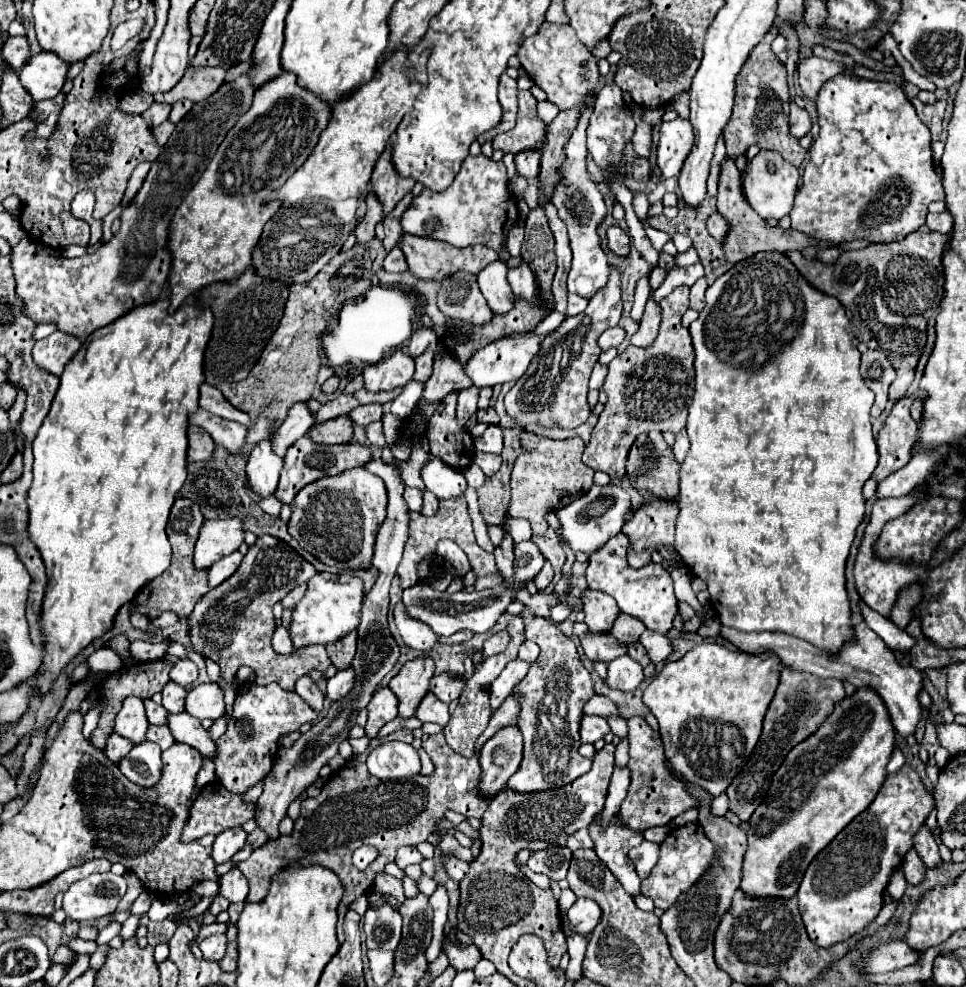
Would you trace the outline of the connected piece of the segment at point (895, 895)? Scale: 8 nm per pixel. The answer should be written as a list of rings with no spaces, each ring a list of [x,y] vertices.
[[[900,866],[891,875],[887,891],[895,901],[902,898],[907,887],[907,882],[904,877],[903,869]]]

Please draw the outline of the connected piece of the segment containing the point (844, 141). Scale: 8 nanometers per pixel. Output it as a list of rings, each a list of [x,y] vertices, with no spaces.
[[[839,74],[831,80],[827,80],[823,84],[823,88],[819,90],[817,96],[817,112],[819,112],[819,136],[813,142],[811,150],[809,150],[809,164],[805,166],[803,172],[803,186],[799,188],[797,196],[795,196],[795,204],[791,210],[791,228],[797,232],[803,232],[807,236],[819,238],[819,240],[829,240],[829,242],[853,242],[853,240],[869,240],[869,242],[897,242],[903,240],[905,236],[909,236],[911,232],[915,232],[919,226],[925,224],[925,216],[927,216],[927,206],[935,200],[945,200],[945,192],[943,192],[943,184],[941,178],[935,172],[933,166],[933,158],[931,158],[931,134],[929,128],[917,118],[917,112],[913,108],[913,104],[905,98],[903,90],[899,84],[881,84],[875,80],[861,80],[857,76],[845,76]]]

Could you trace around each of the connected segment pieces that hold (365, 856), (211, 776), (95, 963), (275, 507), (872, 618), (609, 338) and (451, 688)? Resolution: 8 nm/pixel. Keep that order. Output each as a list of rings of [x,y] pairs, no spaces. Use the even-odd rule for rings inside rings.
[[[361,846],[353,852],[353,866],[365,870],[377,858],[377,850],[373,846]]]
[[[203,759],[203,766],[197,775],[195,789],[201,790],[206,784],[211,783],[215,779],[215,765],[213,760]]]
[[[103,944],[103,946],[99,946],[99,948],[97,948],[97,952],[95,952],[95,954],[91,954],[91,958],[89,958],[89,968],[91,968],[91,970],[99,970],[99,968],[103,966],[107,950],[109,950],[109,946],[107,946],[107,944]]]
[[[269,496],[269,498],[265,498],[265,500],[259,500],[257,502],[259,504],[259,508],[263,510],[263,512],[267,512],[269,516],[279,516],[279,510],[281,510],[281,502],[275,498],[275,496]]]
[[[861,602],[861,614],[865,618],[865,624],[891,648],[891,650],[909,650],[915,640],[905,632],[905,630],[899,630],[889,618],[883,618],[881,614],[873,612],[867,604]]]
[[[615,326],[615,328],[609,328],[601,334],[599,346],[601,346],[601,350],[607,350],[611,346],[619,346],[623,342],[623,338],[625,338],[625,330],[621,326]]]
[[[440,674],[431,678],[429,690],[441,700],[441,702],[451,702],[455,698],[459,698],[461,690],[465,686],[465,681],[461,678],[453,678],[448,674]]]

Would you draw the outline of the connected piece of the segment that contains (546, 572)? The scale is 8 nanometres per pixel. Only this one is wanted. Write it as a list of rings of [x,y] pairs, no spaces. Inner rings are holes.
[[[545,562],[543,572],[539,572],[539,576],[537,576],[537,580],[535,580],[537,590],[545,590],[545,588],[551,584],[551,580],[553,580],[553,568],[551,568],[549,562]]]

